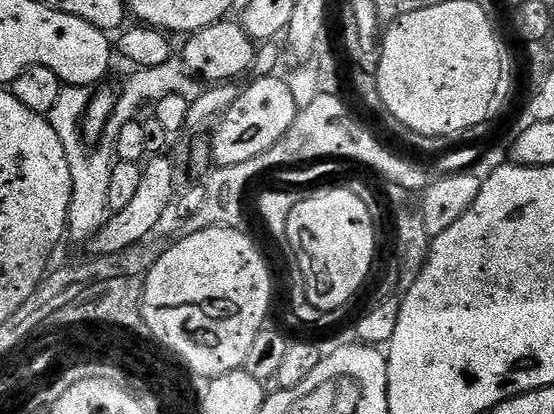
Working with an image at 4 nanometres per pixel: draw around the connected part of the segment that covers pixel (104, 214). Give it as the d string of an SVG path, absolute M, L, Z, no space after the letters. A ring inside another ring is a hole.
M61 85L58 101L46 115L50 128L54 128L54 132L58 132L58 140L62 140L62 148L66 148L66 160L70 164L72 199L66 234L69 239L73 238L74 241L84 244L91 243L93 236L103 228L110 217L106 196L110 192L110 172L114 165L114 150L111 145L91 150L88 147L91 145L85 139L82 123L89 97L89 87Z

